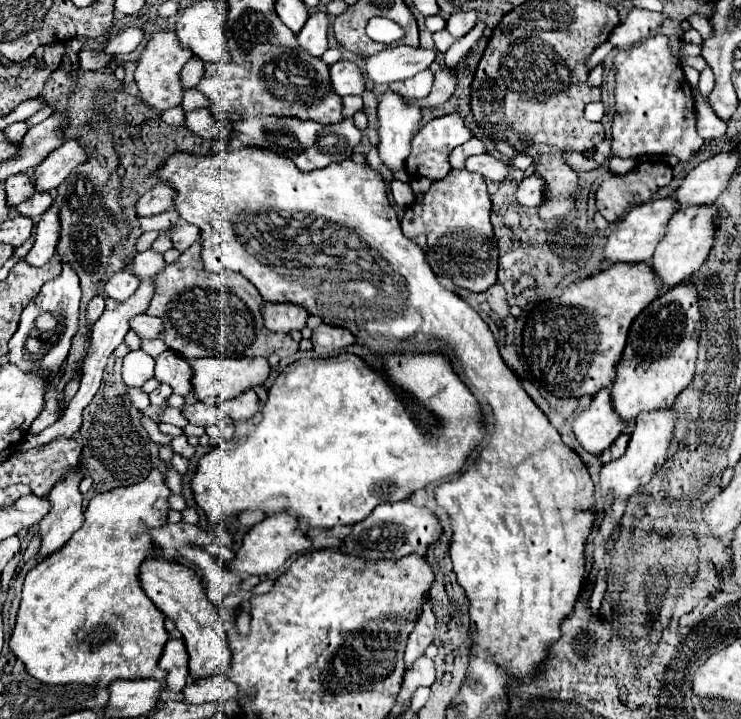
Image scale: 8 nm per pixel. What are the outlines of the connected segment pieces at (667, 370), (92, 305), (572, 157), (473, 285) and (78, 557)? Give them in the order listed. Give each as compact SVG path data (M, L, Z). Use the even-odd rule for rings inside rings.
M681 284L667 290L633 320L627 346L615 366L615 382L611 384L611 404L621 420L633 422L647 410L671 406L689 386L695 372L699 326L701 314L693 284Z
M101 296L91 298L91 302L89 302L89 306L87 306L87 326L89 326L89 330L91 330L93 324L99 320L99 316L103 314L103 310L105 310L105 300L103 300Z
M565 152L565 154L563 154L563 160L567 160L567 162L569 162L569 166L571 166L577 174L581 174L581 172L589 172L590 170L594 170L599 167L597 162L589 160L587 156L581 156L579 152Z
M451 170L443 180L435 180L431 184L431 188L423 194L423 200L419 204L409 204L405 208L401 228L407 238L417 238L419 234L427 236L427 262L443 282L467 288L471 292L483 292L497 282L497 242L493 238L489 214L491 200L483 176L467 170Z
M153 470L147 480L139 484L115 488L91 498L85 510L85 522L79 532L67 540L67 546L49 554L27 572L9 648L35 680L43 684L87 684L103 688L107 688L113 680L165 680L165 670L157 666L169 638L163 628L165 616L141 590L137 572L139 564L151 554L149 550L153 546L147 528L167 524L169 494L171 492L163 482L161 472Z

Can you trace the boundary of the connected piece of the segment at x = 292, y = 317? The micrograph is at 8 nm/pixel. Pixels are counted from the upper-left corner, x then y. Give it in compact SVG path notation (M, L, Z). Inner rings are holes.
M263 302L263 322L271 332L291 332L291 330L301 330L309 318L307 310L297 304L289 302Z

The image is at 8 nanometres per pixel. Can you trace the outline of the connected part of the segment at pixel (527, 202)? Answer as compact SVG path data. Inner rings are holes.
M527 176L515 190L515 198L525 208L535 208L543 202L543 180L539 176Z

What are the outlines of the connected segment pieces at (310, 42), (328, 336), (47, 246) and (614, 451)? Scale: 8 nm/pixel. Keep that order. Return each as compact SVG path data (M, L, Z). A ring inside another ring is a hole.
M317 10L309 16L307 24L303 26L303 30L297 34L297 40L299 40L299 46L303 46L303 50L307 50L311 56L319 58L327 48L327 14Z
M319 324L311 334L313 350L321 356L331 356L343 352L347 346L355 344L355 336L345 328L335 328L329 324Z
M51 206L43 218L35 224L35 244L27 254L27 262L35 266L43 266L53 258L55 246L59 238L59 216L57 210Z
M621 434L621 436L611 444L609 452L611 452L611 458L613 458L613 460L617 460L619 456L623 456L623 454L625 454L627 442L629 442L629 436L627 436L627 434Z

